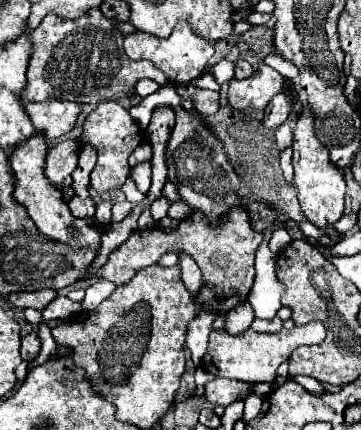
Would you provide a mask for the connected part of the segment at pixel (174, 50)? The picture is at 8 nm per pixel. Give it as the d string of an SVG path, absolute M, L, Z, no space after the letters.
M180 22L180 24L176 24L176 28L172 30L172 34L166 40L160 40L158 36L152 36L152 34L144 34L140 30L134 34L126 34L124 52L130 56L130 60L154 62L156 68L160 68L172 84L180 86L180 84L192 84L196 78L200 78L204 74L206 64L214 54L214 48L212 48L210 40L196 36L196 32L192 32L192 28L188 28L188 24Z

